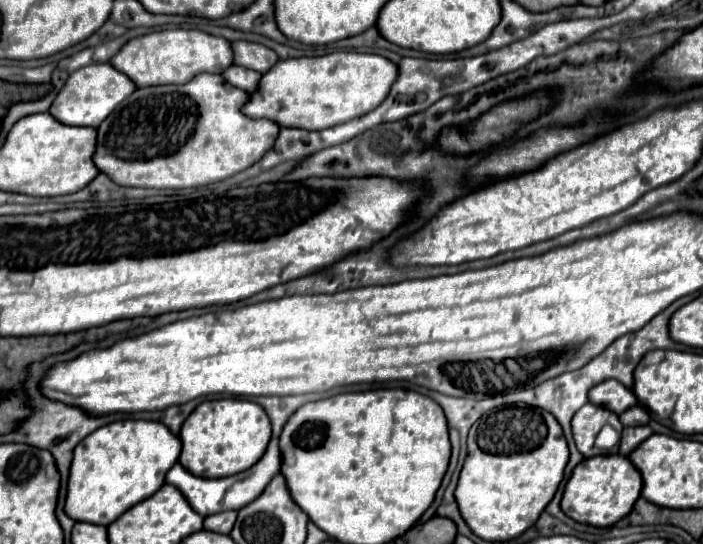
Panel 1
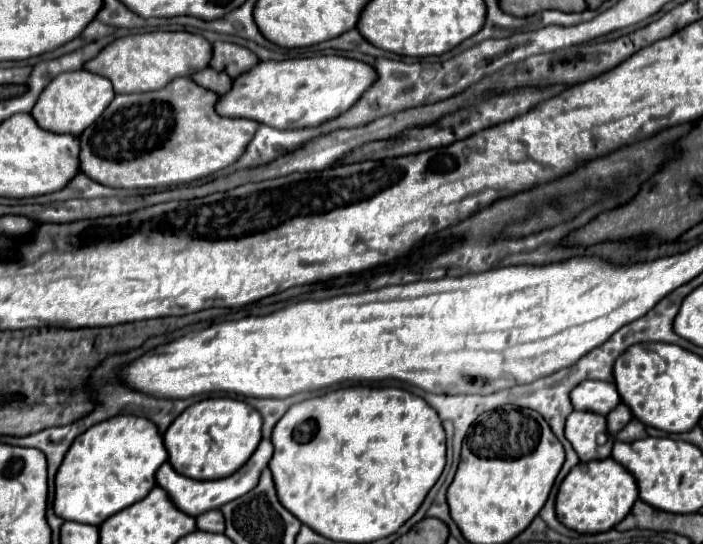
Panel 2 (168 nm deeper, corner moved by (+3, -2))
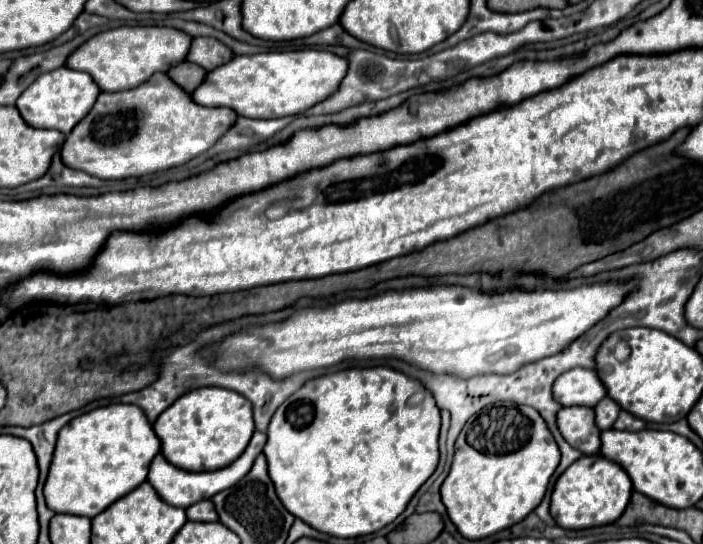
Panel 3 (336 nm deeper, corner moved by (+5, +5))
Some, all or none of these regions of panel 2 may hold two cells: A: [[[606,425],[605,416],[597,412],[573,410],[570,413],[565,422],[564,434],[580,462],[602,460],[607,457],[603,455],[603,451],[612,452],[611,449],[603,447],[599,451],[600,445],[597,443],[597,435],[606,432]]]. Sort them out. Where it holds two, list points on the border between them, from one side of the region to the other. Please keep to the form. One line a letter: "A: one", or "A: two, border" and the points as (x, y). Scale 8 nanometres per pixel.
A: one

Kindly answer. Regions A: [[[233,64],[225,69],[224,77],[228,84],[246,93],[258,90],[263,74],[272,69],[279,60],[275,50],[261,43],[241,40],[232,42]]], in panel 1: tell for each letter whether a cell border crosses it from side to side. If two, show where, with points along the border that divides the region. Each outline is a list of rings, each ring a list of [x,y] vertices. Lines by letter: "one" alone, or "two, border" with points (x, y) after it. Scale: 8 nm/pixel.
A: two, border (232, 64), (251, 68), (262, 74)

